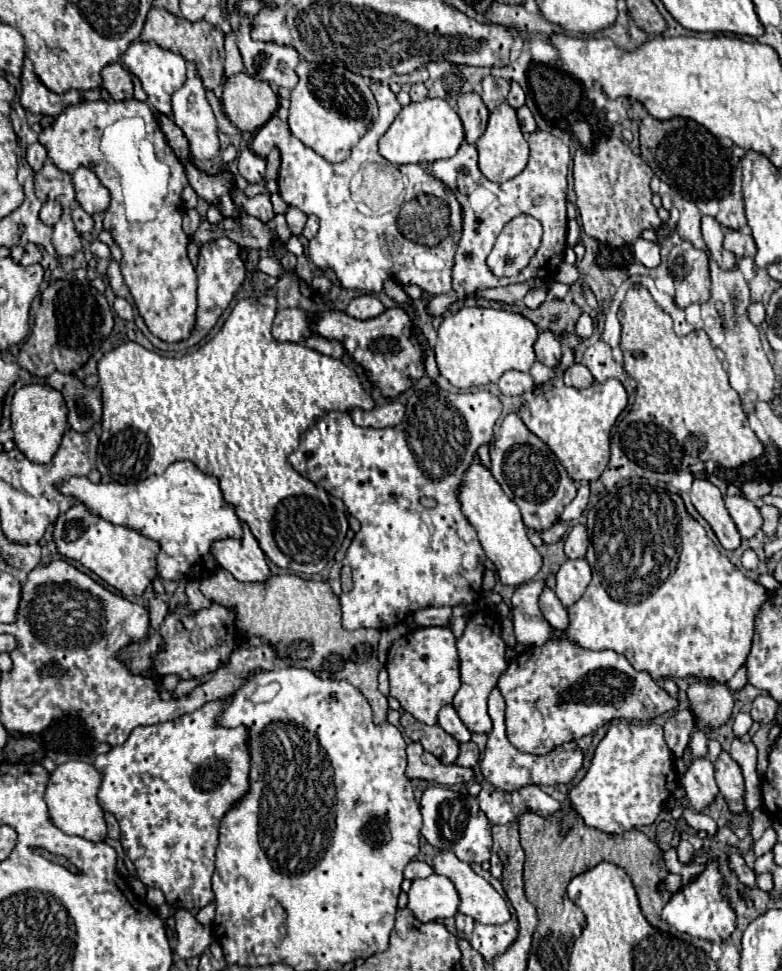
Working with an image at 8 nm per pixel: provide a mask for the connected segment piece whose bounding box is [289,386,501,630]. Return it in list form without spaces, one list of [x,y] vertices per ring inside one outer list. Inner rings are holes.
[[[429,386],[427,390],[417,390],[409,396],[407,416],[397,426],[381,430],[361,428],[353,424],[347,412],[329,412],[301,436],[299,450],[289,456],[289,464],[301,476],[321,484],[331,496],[341,498],[349,514],[361,522],[361,530],[355,534],[343,562],[335,564],[329,574],[329,584],[341,600],[345,630],[383,630],[403,622],[419,608],[473,604],[481,596],[485,552],[477,540],[475,528],[461,512],[457,492],[461,476],[473,462],[477,448],[491,442],[499,414],[501,402],[489,390],[451,394],[443,388]],[[421,496],[435,498],[437,506],[421,506]],[[345,564],[353,570],[353,588],[347,594],[341,592],[339,582],[339,572]]]

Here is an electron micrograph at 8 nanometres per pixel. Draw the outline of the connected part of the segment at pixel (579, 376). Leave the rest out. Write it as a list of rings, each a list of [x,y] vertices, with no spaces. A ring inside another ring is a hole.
[[[573,364],[565,370],[565,384],[573,388],[589,388],[595,382],[593,374],[583,364]]]

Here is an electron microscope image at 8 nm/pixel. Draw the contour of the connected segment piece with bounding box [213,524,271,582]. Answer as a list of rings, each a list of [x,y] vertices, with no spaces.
[[[243,524],[243,532],[241,540],[215,542],[213,554],[219,566],[231,572],[239,582],[265,582],[271,576],[267,556],[247,524]]]

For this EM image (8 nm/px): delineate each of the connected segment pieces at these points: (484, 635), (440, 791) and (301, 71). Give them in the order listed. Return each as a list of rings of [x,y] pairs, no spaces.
[[[485,612],[469,618],[467,628],[457,640],[459,660],[461,660],[461,688],[457,690],[453,698],[453,708],[457,710],[459,718],[471,732],[491,732],[491,718],[487,712],[487,700],[489,692],[497,686],[499,676],[507,670],[505,660],[505,642],[501,638],[501,624],[499,616]]]
[[[429,786],[419,802],[423,814],[421,836],[439,852],[451,850],[463,862],[487,862],[491,850],[491,830],[487,816],[481,812],[477,800],[469,794],[455,792],[447,786]]]
[[[307,60],[299,62],[295,74],[299,76],[299,82],[291,90],[287,120],[291,134],[331,164],[347,160],[353,146],[363,138],[377,116],[377,104],[369,90],[369,80],[347,68]]]

